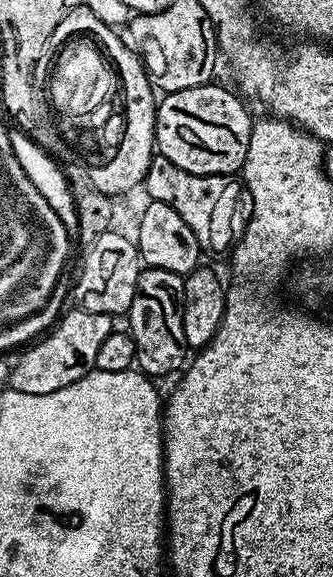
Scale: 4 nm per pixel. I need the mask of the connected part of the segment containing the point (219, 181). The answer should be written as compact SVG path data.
M155 155L144 181L147 197L156 202L164 202L192 226L203 253L229 253L238 245L238 239L246 233L252 214L252 194L241 179L229 176L201 176L188 170L180 170L168 158Z

